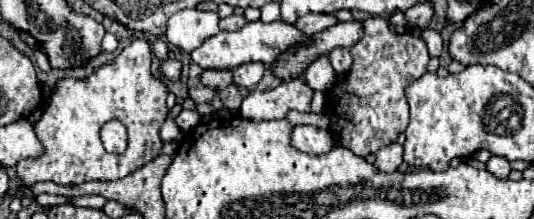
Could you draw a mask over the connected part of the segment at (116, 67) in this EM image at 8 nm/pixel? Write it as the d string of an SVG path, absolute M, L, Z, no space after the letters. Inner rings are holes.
M134 40L110 64L104 64L96 72L92 72L92 76L82 80L76 78L60 80L50 96L50 104L42 110L40 118L34 122L34 132L44 148L42 156L26 158L16 164L16 174L22 180L22 184L34 186L36 182L50 180L60 186L68 186L68 184L82 184L92 180L118 180L124 178L126 174L132 174L136 168L144 166L146 162L154 160L162 150L162 140L158 132L168 114L166 108L168 88L158 78L152 76L150 58L152 58L150 44L146 40ZM108 120L120 120L128 128L128 150L122 154L108 154L102 146L100 128Z

